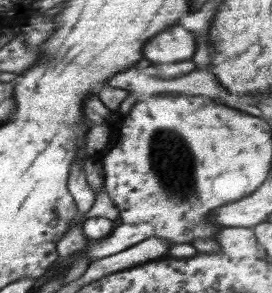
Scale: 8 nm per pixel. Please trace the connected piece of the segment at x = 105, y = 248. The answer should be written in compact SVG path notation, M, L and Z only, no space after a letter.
M125 223L119 224L113 228L110 235L101 239L100 243L95 244L87 252L81 254L77 259L82 256L89 255L90 263L95 259L103 259L109 257L109 255L115 255L143 239L147 239L151 235L151 229L147 225L139 227L139 225L125 225Z

